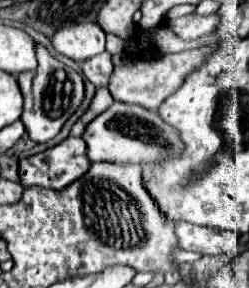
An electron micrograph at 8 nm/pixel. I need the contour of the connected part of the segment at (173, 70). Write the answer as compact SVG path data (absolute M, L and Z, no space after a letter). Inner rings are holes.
M219 35L217 41L213 41L211 45L181 51L181 53L169 53L169 55L161 57L159 61L151 61L151 63L135 61L135 63L129 63L129 65L121 65L121 67L113 69L113 75L111 75L111 81L109 81L109 91L111 91L113 99L125 101L125 103L141 103L141 105L145 105L149 109L157 109L171 93L175 93L181 87L181 83L195 69L199 69L213 55L213 51L223 41L227 41L227 37L231 37L231 35Z

